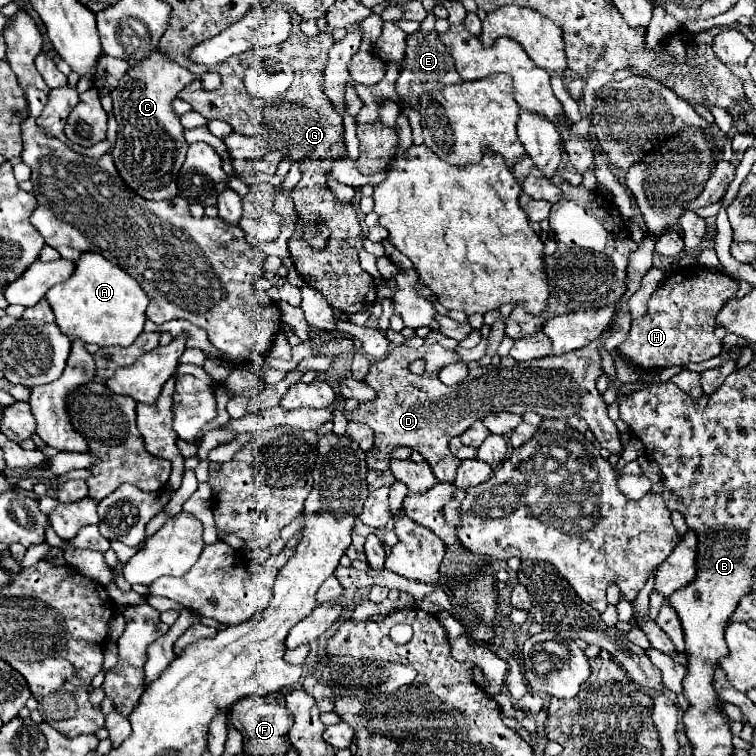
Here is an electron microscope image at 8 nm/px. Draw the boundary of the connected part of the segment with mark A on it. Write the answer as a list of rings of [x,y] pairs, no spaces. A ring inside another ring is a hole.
[[[83,252],[79,260],[75,260],[75,270],[67,282],[55,284],[47,294],[45,294],[53,314],[55,314],[55,324],[63,334],[69,338],[81,338],[89,344],[99,344],[99,346],[129,346],[137,340],[137,336],[143,332],[145,324],[145,308],[149,304],[147,294],[141,290],[141,286],[119,266],[111,264],[97,252]]]

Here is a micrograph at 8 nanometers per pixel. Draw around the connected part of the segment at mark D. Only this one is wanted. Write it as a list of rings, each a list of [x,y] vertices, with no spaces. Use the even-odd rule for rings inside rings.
[[[613,320],[603,336],[599,336],[595,342],[561,356],[547,356],[531,362],[517,362],[515,358],[505,356],[497,364],[489,366],[465,362],[469,376],[463,380],[463,384],[457,386],[445,386],[439,380],[443,366],[459,362],[459,354],[455,350],[447,350],[441,344],[421,346],[417,350],[405,344],[395,346],[383,360],[371,364],[365,378],[367,384],[375,390],[377,398],[371,404],[359,404],[359,408],[351,414],[345,412],[347,420],[363,422],[375,432],[375,444],[367,452],[367,466],[373,470],[387,470],[391,464],[393,448],[409,446],[429,462],[439,482],[455,482],[455,472],[461,460],[449,452],[449,440],[463,434],[473,422],[483,420],[491,412],[537,412],[543,418],[559,420],[577,414],[589,424],[589,430],[595,434],[601,448],[621,452],[623,446],[619,432],[613,420],[607,416],[607,406],[595,388],[597,378],[603,374],[599,348],[605,344],[611,328]],[[415,358],[423,358],[427,362],[423,374],[413,374],[407,370],[409,362]]]

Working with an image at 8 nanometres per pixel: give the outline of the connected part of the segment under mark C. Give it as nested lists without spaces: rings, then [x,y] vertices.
[[[155,50],[151,58],[143,60],[137,68],[131,68],[111,94],[119,124],[111,156],[125,184],[141,198],[169,200],[177,194],[177,174],[185,160],[187,142],[183,138],[183,126],[173,114],[171,102],[195,78],[195,74]]]

